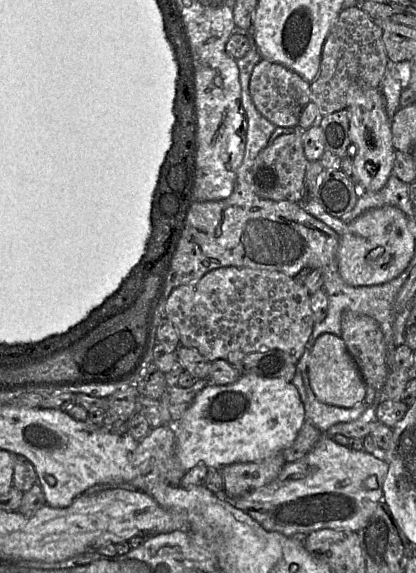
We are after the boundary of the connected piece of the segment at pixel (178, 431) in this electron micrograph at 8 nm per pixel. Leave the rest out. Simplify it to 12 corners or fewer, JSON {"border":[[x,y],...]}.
{"border":[[292,382],[208,383],[174,425],[185,471],[292,446]]}

